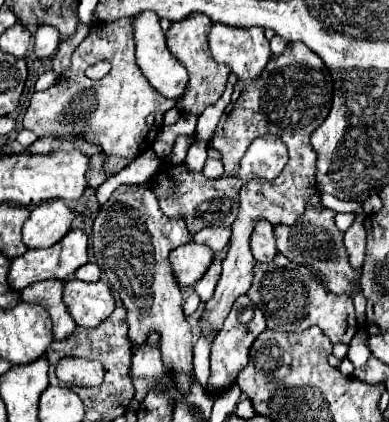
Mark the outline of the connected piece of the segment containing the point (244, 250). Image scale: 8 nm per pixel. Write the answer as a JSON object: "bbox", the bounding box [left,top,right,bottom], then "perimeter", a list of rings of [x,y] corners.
{"bbox":[202,41,332,333],"perimeter":[[[292,41],[280,55],[272,55],[258,79],[236,83],[230,109],[226,109],[220,129],[216,129],[216,137],[212,139],[212,147],[222,153],[226,173],[234,173],[240,167],[238,163],[252,139],[256,139],[256,131],[258,135],[280,135],[280,139],[288,145],[290,161],[276,179],[268,183],[248,183],[244,185],[244,189],[240,189],[238,219],[232,225],[232,241],[222,261],[222,277],[218,281],[216,293],[202,311],[202,333],[210,333],[212,329],[220,331],[224,317],[230,313],[234,301],[250,289],[256,265],[250,251],[250,235],[254,231],[256,221],[264,219],[272,225],[294,225],[296,219],[304,213],[304,207],[310,201],[310,197],[316,193],[316,153],[312,149],[310,135],[328,117],[332,95],[332,75],[328,73],[324,61],[302,41]]]}

